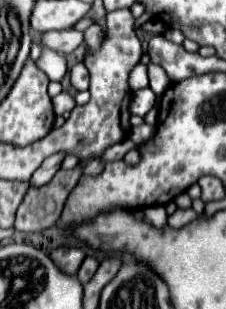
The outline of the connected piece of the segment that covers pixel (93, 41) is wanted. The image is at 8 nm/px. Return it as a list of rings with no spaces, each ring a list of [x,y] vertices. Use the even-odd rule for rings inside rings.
[[[90,26],[90,28],[86,28],[84,30],[84,42],[86,42],[86,50],[90,50],[90,52],[94,52],[94,50],[98,50],[100,48],[100,44],[102,44],[102,38],[104,38],[104,32],[102,32],[102,28],[100,26]]]

